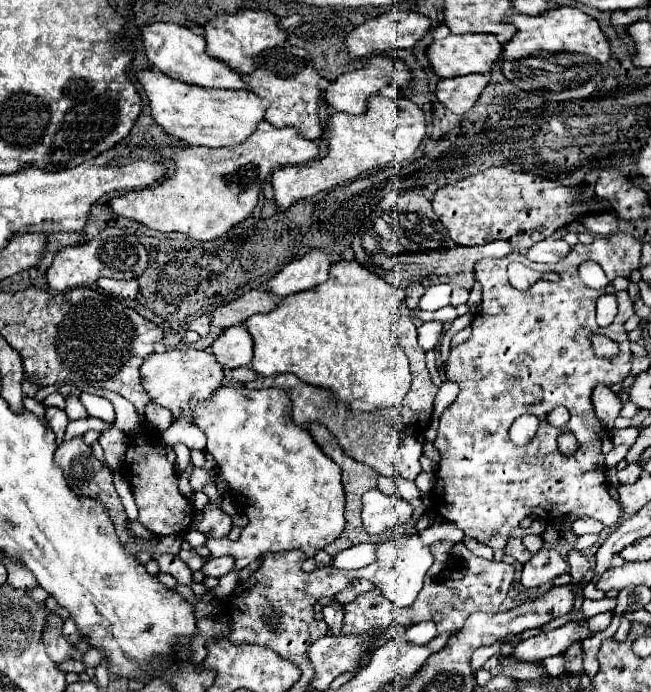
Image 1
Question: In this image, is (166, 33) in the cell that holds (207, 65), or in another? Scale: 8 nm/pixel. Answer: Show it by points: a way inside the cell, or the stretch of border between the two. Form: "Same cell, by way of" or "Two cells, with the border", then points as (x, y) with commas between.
Same cell, by way of (187, 54)

